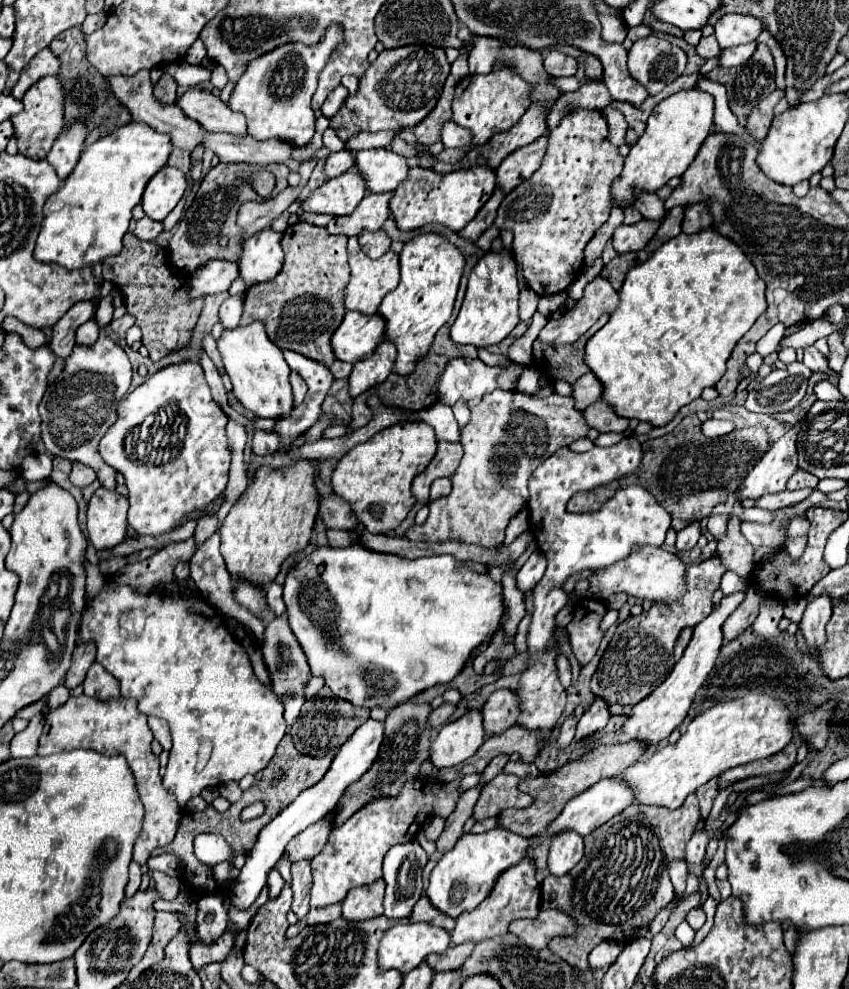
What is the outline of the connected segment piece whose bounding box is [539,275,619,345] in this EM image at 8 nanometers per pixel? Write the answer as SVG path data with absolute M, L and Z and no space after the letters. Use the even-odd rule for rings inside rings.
M601 275L597 279L593 279L587 287L585 293L581 297L581 301L573 301L569 299L565 305L561 305L561 309L557 309L555 313L549 315L547 325L543 327L543 331L539 333L539 341L543 343L553 343L553 345L565 345L565 343L575 343L583 333L589 331L589 327L603 315L603 313L613 313L615 307L619 303L619 295L617 291L613 291L613 287L609 283L605 283L605 279L601 279Z

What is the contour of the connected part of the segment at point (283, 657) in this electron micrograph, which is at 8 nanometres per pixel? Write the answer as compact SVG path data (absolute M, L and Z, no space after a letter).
M287 613L275 617L265 625L265 635L261 643L261 653L263 653L263 663L269 671L271 679L271 691L273 695L283 703L285 707L285 721L291 727L293 719L297 719L299 709L305 701L305 683L309 681L309 663L305 659L305 653L301 651L301 645L297 643L297 637L293 635L289 623L287 623Z

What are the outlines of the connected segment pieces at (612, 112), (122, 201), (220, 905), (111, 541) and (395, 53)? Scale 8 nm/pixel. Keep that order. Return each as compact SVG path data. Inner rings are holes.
M611 105L605 107L603 113L605 113L607 123L609 123L609 141L611 141L613 145L617 145L617 147L627 145L627 141L625 141L625 131L627 131L625 115L623 115L619 109L611 107Z
M131 121L85 149L77 167L61 189L45 203L45 219L35 247L35 259L59 263L67 269L93 267L121 251L121 239L129 229L131 211L141 201L147 181L167 163L171 139L145 123Z
M207 895L199 899L199 911L197 911L197 935L205 943L213 943L217 937L221 937L223 929L227 927L227 911L229 911L229 899Z
M99 487L87 503L87 531L95 549L113 549L127 533L127 499Z
M405 45L381 51L379 57L361 75L357 93L349 95L341 109L331 117L331 129L343 143L347 143L347 139L361 131L375 133L381 129L415 127L435 107L449 69L451 67L443 49Z

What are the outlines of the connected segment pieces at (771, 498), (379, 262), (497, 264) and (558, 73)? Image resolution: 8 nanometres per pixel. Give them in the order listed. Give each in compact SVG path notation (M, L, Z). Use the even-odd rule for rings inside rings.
M799 489L799 491L783 491L783 493L773 493L773 495L765 495L757 501L757 507L769 509L769 511L777 511L777 509L785 509L791 507L803 499L807 499L811 495L811 489Z
M349 237L349 245L347 245L347 251L349 251L349 267L351 267L351 279L345 287L345 309L347 311L359 311L363 315L375 315L377 313L377 303L381 303L381 299L393 291L393 287L397 287L397 259L399 255L389 251L385 253L383 257L379 259L369 259L359 243L357 243L357 237Z
M503 249L499 253L495 251L485 253L469 275L461 311L455 323L451 325L451 339L455 343L475 347L489 347L501 343L519 323L517 299L519 299L519 277L517 277L517 263L511 251Z
M551 51L545 55L545 71L549 71L549 75L553 77L569 77L577 73L577 59L569 57L565 53L559 51Z

